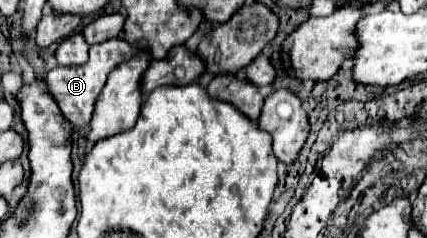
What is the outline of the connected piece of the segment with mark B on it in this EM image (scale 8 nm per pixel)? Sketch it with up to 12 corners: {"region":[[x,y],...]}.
{"region":[[124,38],[90,46],[84,66],[56,66],[48,88],[64,118],[90,124],[108,74],[134,54]]}

